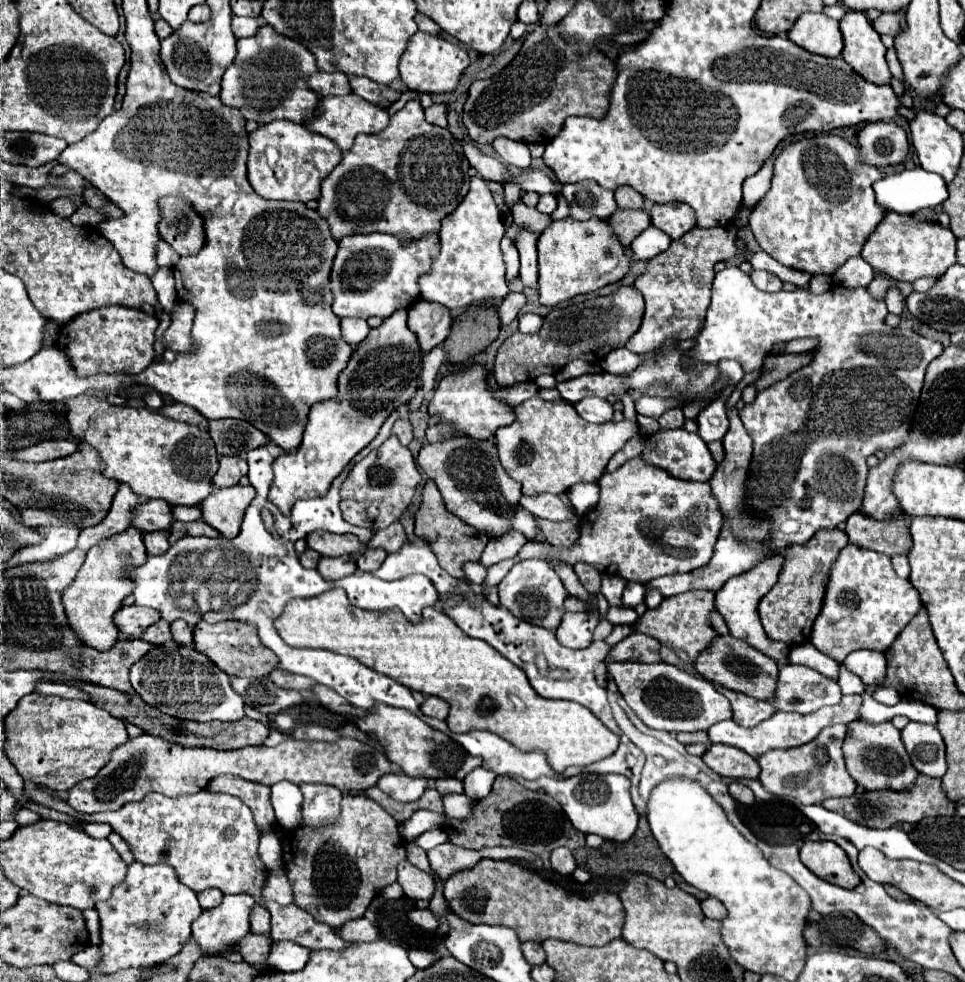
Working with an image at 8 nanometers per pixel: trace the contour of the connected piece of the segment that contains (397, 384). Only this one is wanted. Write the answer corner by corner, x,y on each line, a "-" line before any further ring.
394,312
390,318
382,322
382,326
370,330
368,338
352,352
352,358
348,366
340,372
338,378
338,396
320,404
314,404
308,414
308,424
304,428
302,444
294,454
282,454
274,460
272,470
274,470
274,482
268,492
268,500
280,508
284,516
290,514
290,508
294,502
302,498
318,498
324,496
330,490
332,480
348,466
348,462
364,448
368,446
384,420
404,402
412,400
418,388
418,376
420,376
420,362
422,354
416,342
416,336
408,330
406,326
406,312

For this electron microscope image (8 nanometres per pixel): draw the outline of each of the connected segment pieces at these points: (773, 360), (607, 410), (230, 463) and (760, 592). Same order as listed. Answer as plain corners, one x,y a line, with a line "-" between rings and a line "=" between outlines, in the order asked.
770,354
766,360
766,366
762,366
762,376
754,382
756,392
766,390
768,386
784,380
786,376
790,376
792,372
796,372
800,366
810,362
810,354
780,354
774,356
=
588,396
588,398
580,400
580,402
576,402
574,408
584,420
596,424
610,422
614,414
612,404
608,400
604,400
604,398
598,398
598,396
=
222,456
220,458
220,468
214,474
212,482
214,482
216,488
226,488
226,486
238,484
238,480
246,474
248,474
248,464
246,464
244,458
240,458
240,456
=
774,554
762,562
758,562
754,568
750,568
744,574
738,574
734,578
728,580
728,584
724,584
718,592
716,592
716,608
722,614
722,618
726,620
726,626
730,630
730,634
734,638
740,638
744,642
748,642
750,646
754,646
756,650
764,652
766,656
774,658
774,660
784,660
784,656
788,656
790,646
774,642
766,636
762,622
758,618
758,602
760,598
772,588
772,584
776,584
778,580
778,572
782,568
782,554

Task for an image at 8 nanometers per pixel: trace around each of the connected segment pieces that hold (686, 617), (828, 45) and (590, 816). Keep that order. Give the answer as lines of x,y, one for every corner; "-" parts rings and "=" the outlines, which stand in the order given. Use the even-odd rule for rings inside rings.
690,590
674,598
672,596
664,598
656,610
644,612
644,616
634,624
634,630
642,634
650,634
662,644
672,644
672,648
684,662
694,664
698,652
702,652
718,636
709,621
710,611
715,609
714,602
715,594
710,590
=
804,12
788,32
788,38
812,54
828,58
838,58
842,54
842,32
838,20
832,20
826,14
=
578,774
574,778
546,778
544,776
536,782
526,782
522,778
516,778
516,780
532,790
542,788
552,798
556,798
564,814
572,822
572,826
582,834
598,834
606,840
626,842
636,832
638,814
630,800
630,784
628,784
628,778
620,774
602,774
602,776

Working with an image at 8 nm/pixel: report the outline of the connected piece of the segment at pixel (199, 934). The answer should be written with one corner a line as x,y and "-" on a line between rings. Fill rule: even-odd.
248,894
224,895
222,904
212,910
204,910
200,918
192,924
192,940
198,944
200,952
206,956
222,956
224,952
236,950
244,934
250,932
250,912
254,900

